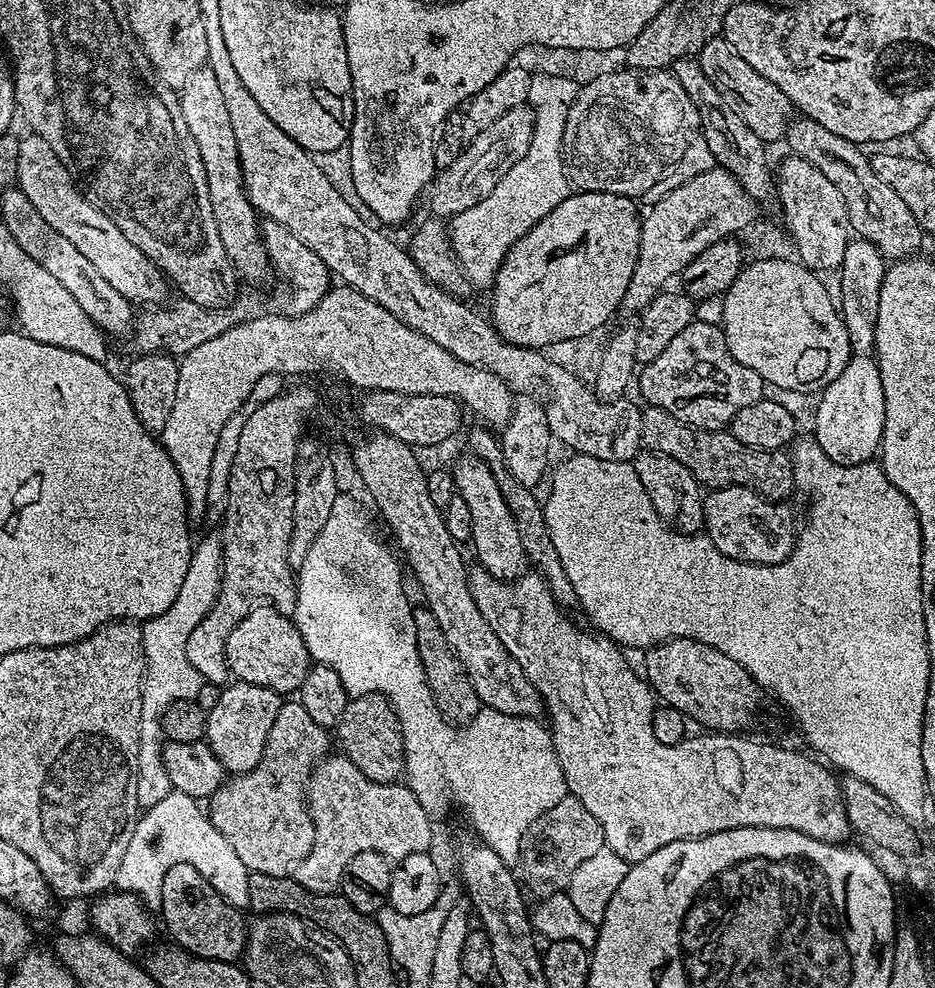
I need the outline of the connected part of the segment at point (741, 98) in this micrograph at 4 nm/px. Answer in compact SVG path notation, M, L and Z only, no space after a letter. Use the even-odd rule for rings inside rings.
M723 35L706 42L698 59L702 70L706 70L706 78L718 86L718 94L722 94L722 98L734 106L736 113L744 119L746 126L750 126L750 130L754 130L754 134L758 134L760 140L771 142L785 139L794 112L792 103L786 94L782 94L782 90L778 90L778 86L774 86L774 82L762 78L762 74L758 74L758 70L754 70L754 66L750 66L750 62L746 62L746 58L742 58L742 54L738 54L738 50L734 50L734 46L730 46Z

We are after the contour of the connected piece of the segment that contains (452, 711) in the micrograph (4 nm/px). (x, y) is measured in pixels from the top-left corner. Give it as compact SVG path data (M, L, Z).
M426 606L413 611L410 616L410 624L414 629L416 649L420 655L420 665L424 668L424 681L428 689L432 691L434 702L444 719L456 726L467 726L472 719L480 713L481 702L478 698L478 690L474 690L474 682L470 682L470 674L462 666L458 654L446 642L446 634L442 634L442 626L438 626L438 618Z

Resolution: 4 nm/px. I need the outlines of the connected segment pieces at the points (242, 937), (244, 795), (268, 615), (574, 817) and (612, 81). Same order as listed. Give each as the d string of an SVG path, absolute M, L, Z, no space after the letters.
M178 863L166 870L162 878L160 914L177 947L186 949L193 956L204 960L224 957L229 962L243 957L247 944L247 923L241 909L230 906L211 886L210 882L190 863Z
M292 698L289 702L281 703L278 710L278 718L274 718L274 726L270 726L270 734L266 738L266 750L262 750L262 758L258 762L258 766L254 766L252 772L241 772L232 774L225 779L224 784L214 795L210 797L206 804L206 811L209 820L225 836L230 842L230 846L234 846L234 851L238 854L238 858L242 858L242 863L247 866L249 873L261 876L282 876L285 878L295 877L298 866L302 866L302 862L306 862L306 854L310 854L310 846L314 846L314 822L308 813L308 779L312 777L312 770L329 755L328 736L330 740L329 729L318 726L318 722L314 722L314 718L310 718L310 714L306 714L306 706L302 706L299 699Z
M257 606L250 609L246 618L242 618L242 622L238 622L234 630L230 630L230 638L226 638L226 662L229 673L239 683L266 686L281 694L299 693L310 667L310 657L306 642L302 642L302 634L298 634L295 623L275 606Z
M565 794L558 806L546 810L546 814L538 817L528 828L519 859L519 863L524 864L528 871L522 876L523 883L527 891L532 891L536 898L553 896L555 892L567 889L574 870L578 870L578 866L582 866L586 858L598 854L598 850L605 847L598 818L594 818L594 814L590 814L590 810L586 810L586 806L582 806L576 796Z
M627 70L628 72L604 72L596 76L588 85L581 87L576 93L574 103L568 105L568 117L564 127L564 142L562 151L564 153L564 167L567 171L571 187L577 192L605 192L606 194L622 194L633 198L640 198L643 192L648 192L664 176L667 168L672 168L688 152L692 139L697 139L700 132L700 115L690 102L690 94L682 90L682 82L672 75L671 71L661 70L658 72L645 72L643 70Z

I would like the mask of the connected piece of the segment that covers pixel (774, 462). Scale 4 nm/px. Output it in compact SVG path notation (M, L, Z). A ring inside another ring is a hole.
M648 406L643 409L642 438L643 447L647 451L678 458L678 462L682 462L682 466L690 470L692 477L704 486L740 484L767 500L777 502L787 501L788 495L796 488L796 465L787 451L771 452L742 446L742 442L738 442L731 431L711 432L705 428L695 428L661 408Z

